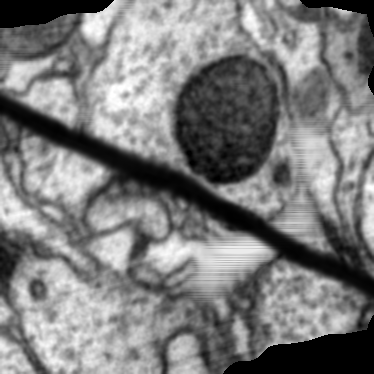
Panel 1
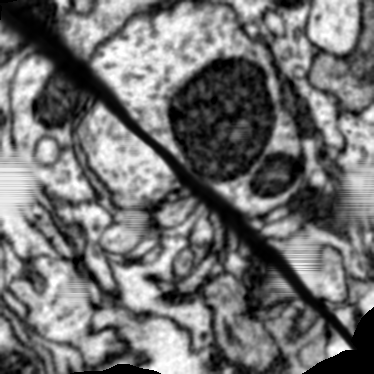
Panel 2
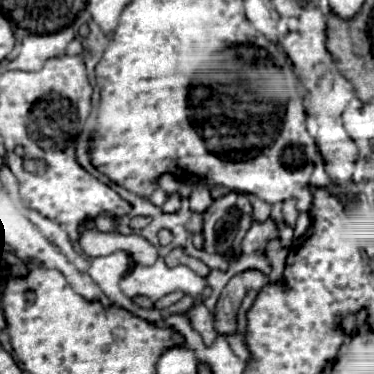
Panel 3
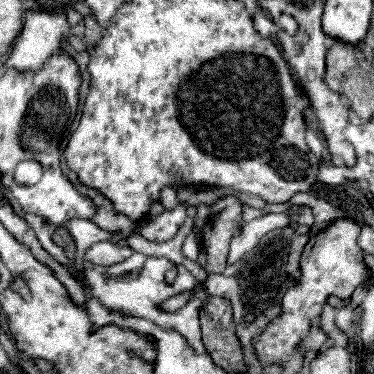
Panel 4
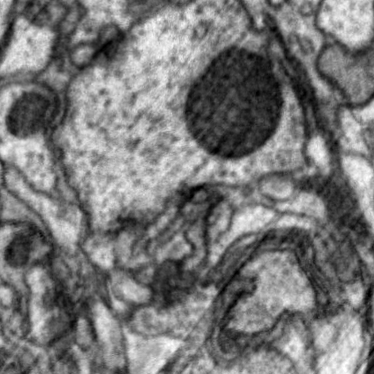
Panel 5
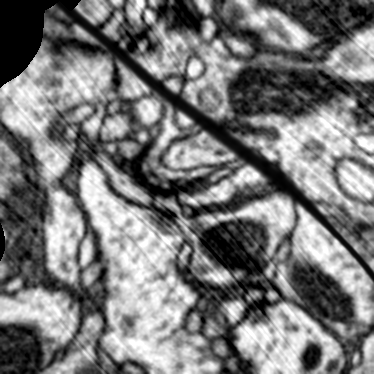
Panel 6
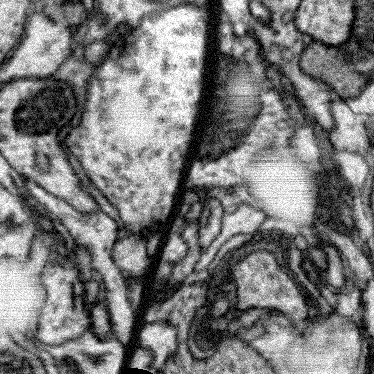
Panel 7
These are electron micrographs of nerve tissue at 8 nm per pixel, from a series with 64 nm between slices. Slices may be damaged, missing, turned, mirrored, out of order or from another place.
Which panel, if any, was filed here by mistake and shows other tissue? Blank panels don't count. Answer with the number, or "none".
6

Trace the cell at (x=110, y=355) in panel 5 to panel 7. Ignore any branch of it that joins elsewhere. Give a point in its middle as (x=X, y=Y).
(x=98, y=231)

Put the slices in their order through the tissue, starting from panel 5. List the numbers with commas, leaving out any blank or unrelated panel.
5, 7, 2, 4, 3, 1

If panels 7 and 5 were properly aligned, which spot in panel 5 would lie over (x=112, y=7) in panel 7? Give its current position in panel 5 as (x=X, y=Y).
(x=99, y=13)

